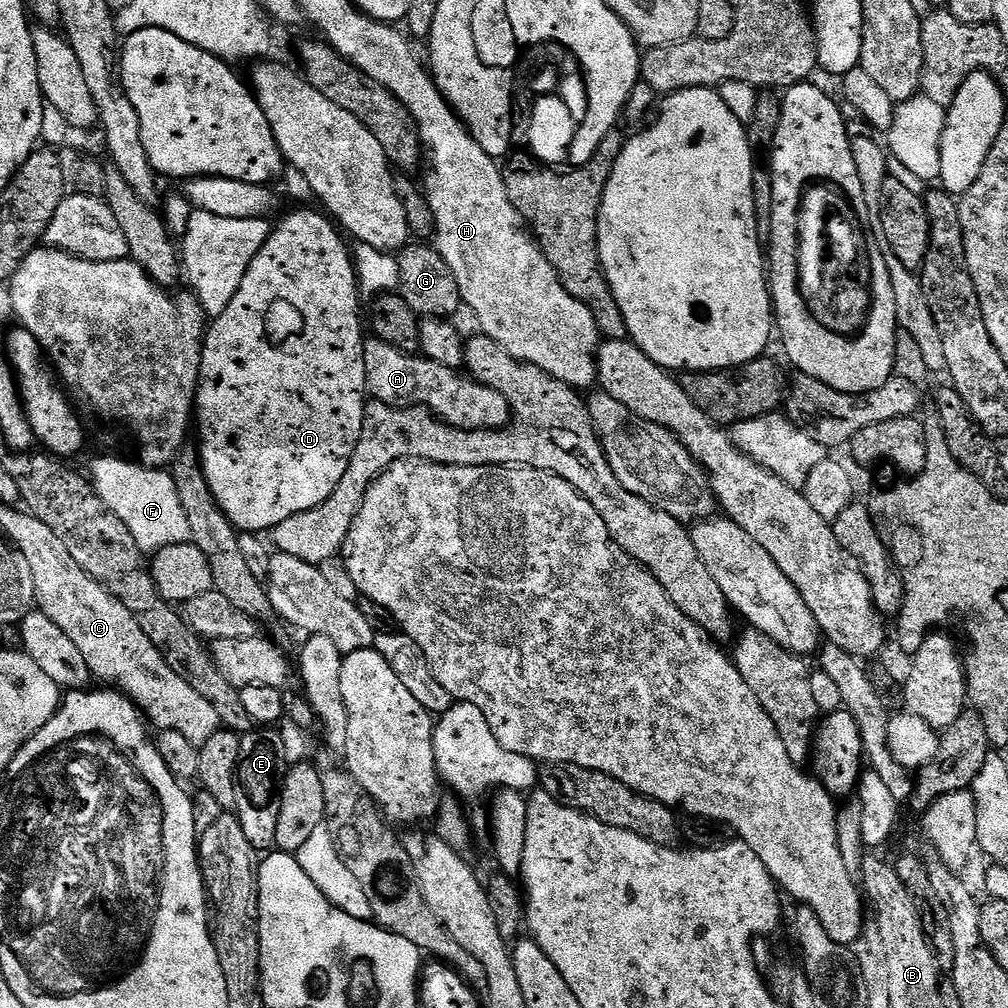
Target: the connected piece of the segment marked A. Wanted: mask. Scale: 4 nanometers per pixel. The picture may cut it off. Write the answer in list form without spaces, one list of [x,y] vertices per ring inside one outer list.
[[[375,338],[365,339],[364,361],[366,362],[366,392],[372,400],[380,400],[383,404],[390,404],[395,408],[425,407],[439,416],[450,426],[460,428],[463,432],[473,432],[483,428],[506,428],[512,418],[512,408],[506,398],[498,390],[490,390],[490,386],[479,384],[471,375],[463,374],[454,368],[442,366],[442,362],[434,362],[423,354],[403,352],[390,346],[384,340]]]

